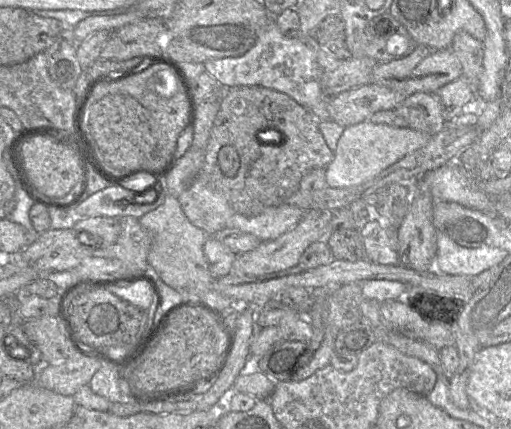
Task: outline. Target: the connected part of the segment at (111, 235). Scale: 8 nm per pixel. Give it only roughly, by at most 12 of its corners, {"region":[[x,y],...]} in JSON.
{"region":[[89,217],[72,228],[80,243],[94,249],[113,245],[120,217]]}

